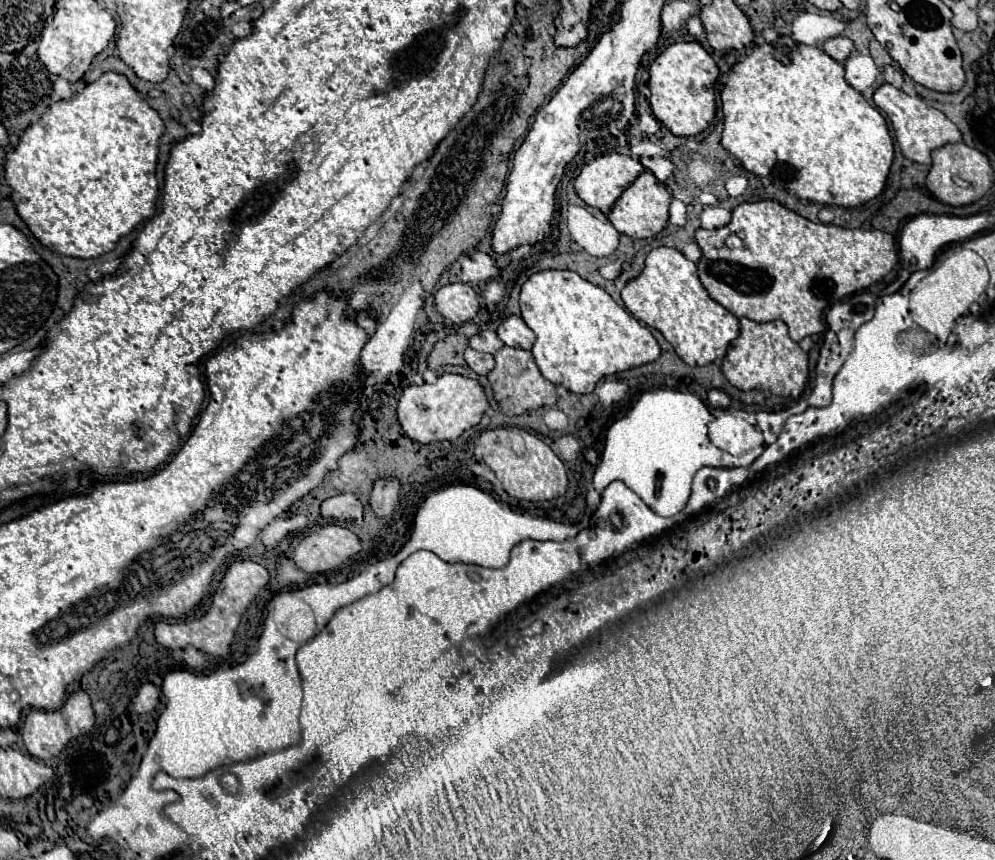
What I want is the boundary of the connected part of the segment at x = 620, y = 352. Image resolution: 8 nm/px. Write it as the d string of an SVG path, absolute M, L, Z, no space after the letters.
M543 270L533 274L521 288L519 306L521 318L537 336L531 350L535 364L549 382L553 382L555 386L563 386L569 392L591 394L595 390L595 384L603 376L611 376L629 368L649 364L657 360L661 354L657 340L645 324L641 324L635 316L621 308L603 288L583 280L579 274L571 270Z

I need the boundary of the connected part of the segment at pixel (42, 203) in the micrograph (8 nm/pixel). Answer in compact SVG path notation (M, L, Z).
M107 72L103 74L99 80L91 82L85 86L83 92L79 92L75 98L71 100L59 100L53 102L47 112L41 116L39 122L31 124L15 150L5 154L5 164L3 164L3 172L5 172L5 180L11 186L13 194L11 200L17 208L19 218L27 224L27 228L31 230L31 234L51 252L59 254L59 256L71 256L71 258L99 258L105 252L111 252L115 248L115 244L119 242L121 236L129 234L139 222L151 218L155 214L155 202L157 202L157 178L155 178L155 166L157 166L157 146L159 146L159 138L163 134L165 126L163 120L159 118L159 114L155 110L149 108L149 104L141 98L141 94L137 90L133 90L133 86L129 84L129 80L125 76L119 76L115 72Z

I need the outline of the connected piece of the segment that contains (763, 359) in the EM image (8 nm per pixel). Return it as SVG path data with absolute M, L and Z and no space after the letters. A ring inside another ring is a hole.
M739 318L739 322L741 332L731 342L731 350L727 350L723 358L721 368L725 378L739 390L769 390L777 396L799 398L809 376L807 354L799 348L797 342L789 338L785 322L773 320L759 324L749 318Z

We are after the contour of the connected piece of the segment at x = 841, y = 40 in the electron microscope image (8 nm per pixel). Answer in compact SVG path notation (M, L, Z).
M835 36L835 38L829 38L825 44L823 44L823 50L837 62L845 62L847 56L853 52L853 42L845 36Z

